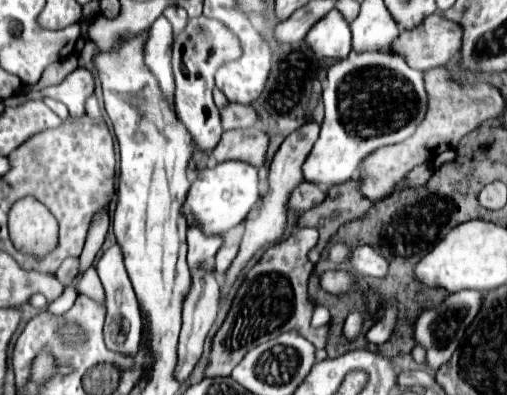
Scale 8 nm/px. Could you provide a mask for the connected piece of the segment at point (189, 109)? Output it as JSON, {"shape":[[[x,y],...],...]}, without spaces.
{"shape":[[[199,16],[189,18],[187,28],[179,34],[179,38],[173,44],[173,72],[175,72],[175,106],[177,106],[177,118],[185,128],[191,132],[195,150],[203,152],[205,156],[215,150],[219,144],[221,134],[225,132],[219,120],[219,110],[213,102],[213,86],[215,86],[215,70],[231,60],[237,60],[241,56],[239,40],[235,34],[231,34],[221,22]]]}

